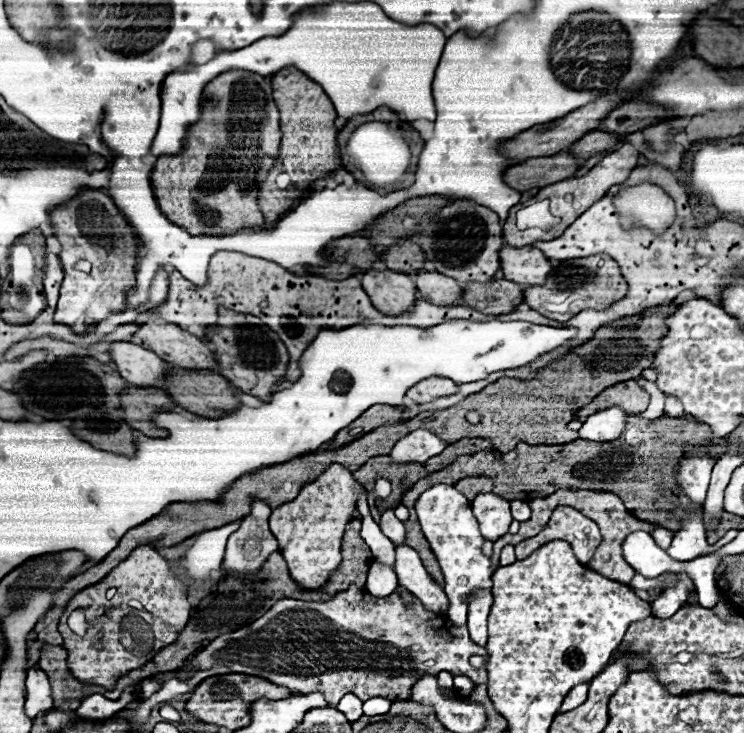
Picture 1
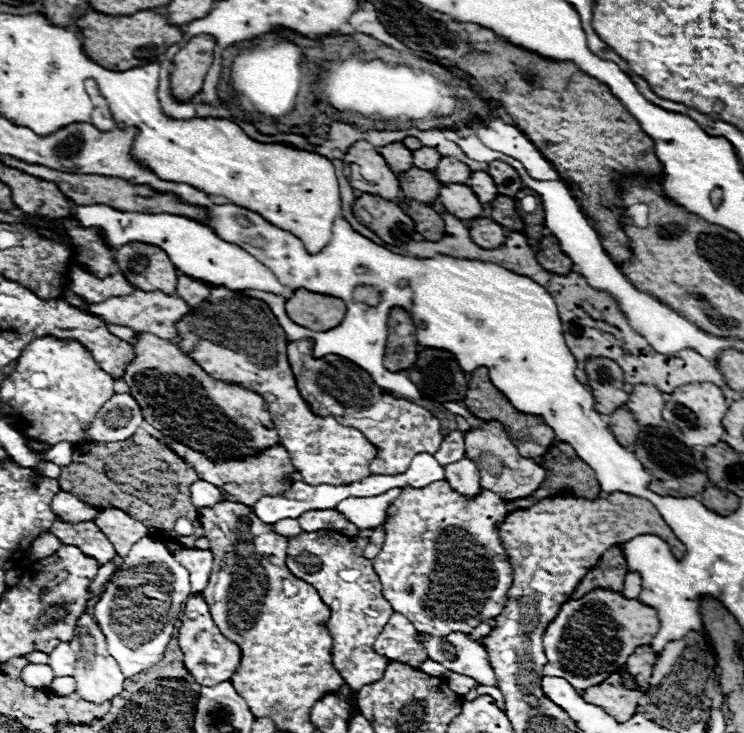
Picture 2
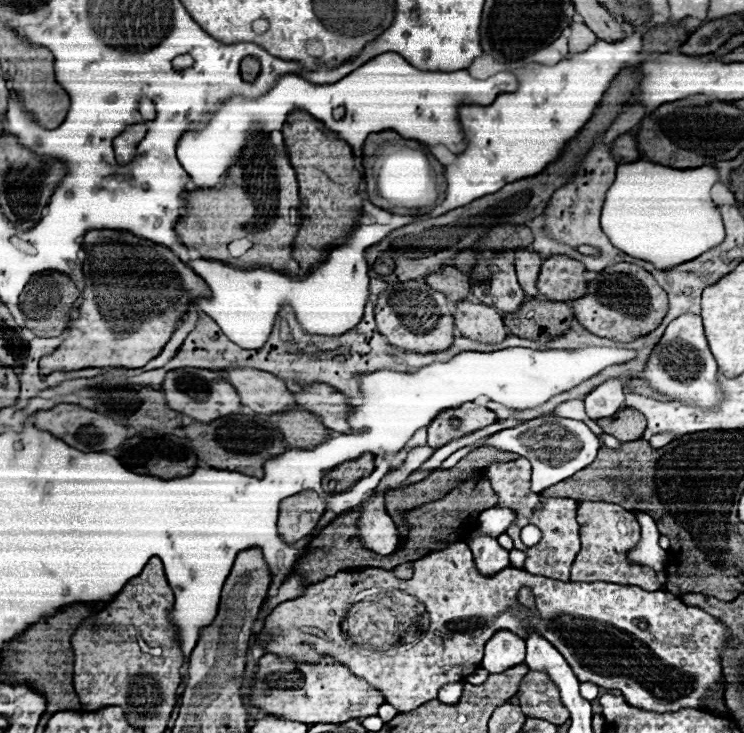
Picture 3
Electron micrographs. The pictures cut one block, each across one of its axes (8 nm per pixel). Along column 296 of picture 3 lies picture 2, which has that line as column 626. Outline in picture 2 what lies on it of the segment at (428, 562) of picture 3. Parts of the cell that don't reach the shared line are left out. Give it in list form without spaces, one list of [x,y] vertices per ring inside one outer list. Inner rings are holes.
[[[592,590],[580,600],[568,600],[560,608],[560,614],[548,624],[544,634],[548,664],[542,674],[564,678],[576,690],[586,690],[616,672],[634,648],[650,644],[658,630],[660,620],[652,606],[644,606],[640,600],[630,600],[610,590]]]

